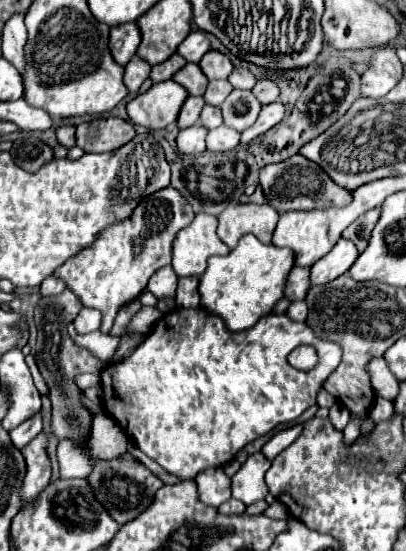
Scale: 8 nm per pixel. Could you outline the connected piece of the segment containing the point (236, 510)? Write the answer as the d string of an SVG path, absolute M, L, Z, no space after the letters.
M230 500L230 502L226 502L226 504L222 504L220 508L218 508L218 514L242 514L246 510L246 506L242 504L242 502L238 502L238 500Z

